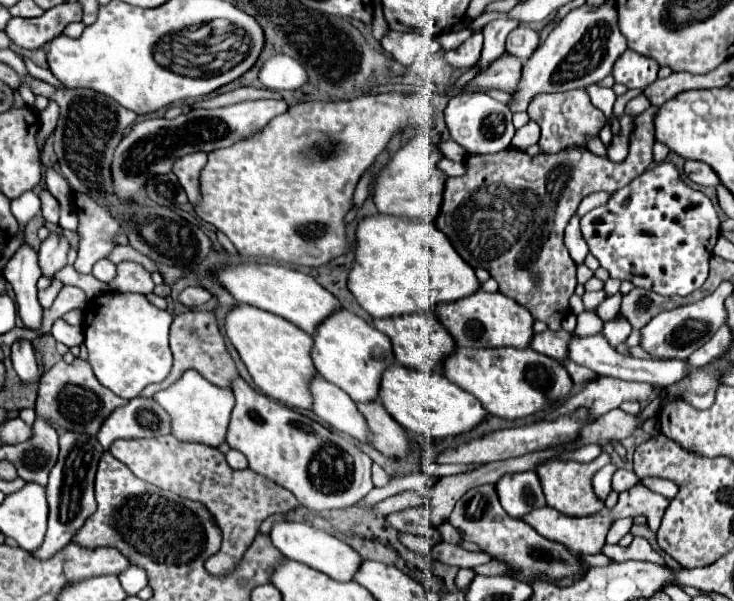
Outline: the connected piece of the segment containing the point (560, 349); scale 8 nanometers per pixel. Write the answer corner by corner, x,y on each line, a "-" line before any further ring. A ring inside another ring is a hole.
560,329
560,331
544,331
544,333
536,333
532,337
530,347
538,353
544,353
552,359
560,359
566,361
568,359
568,339
572,339
572,333

